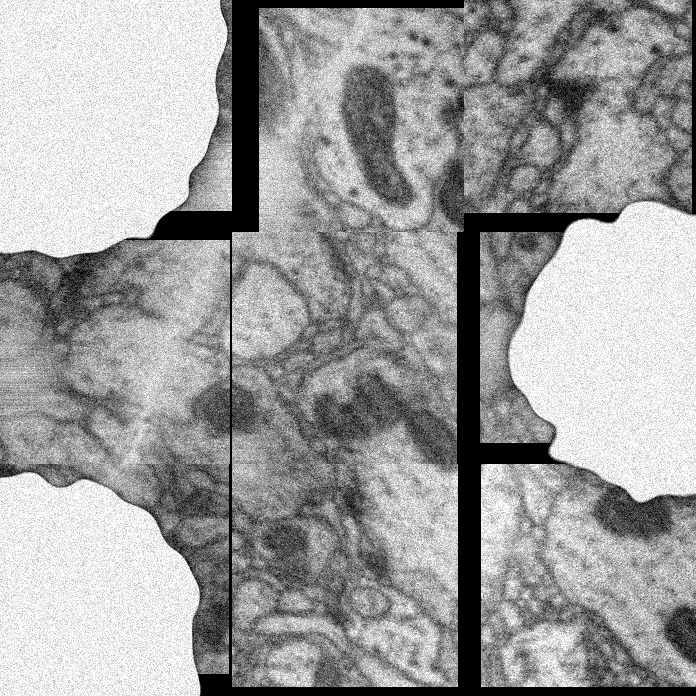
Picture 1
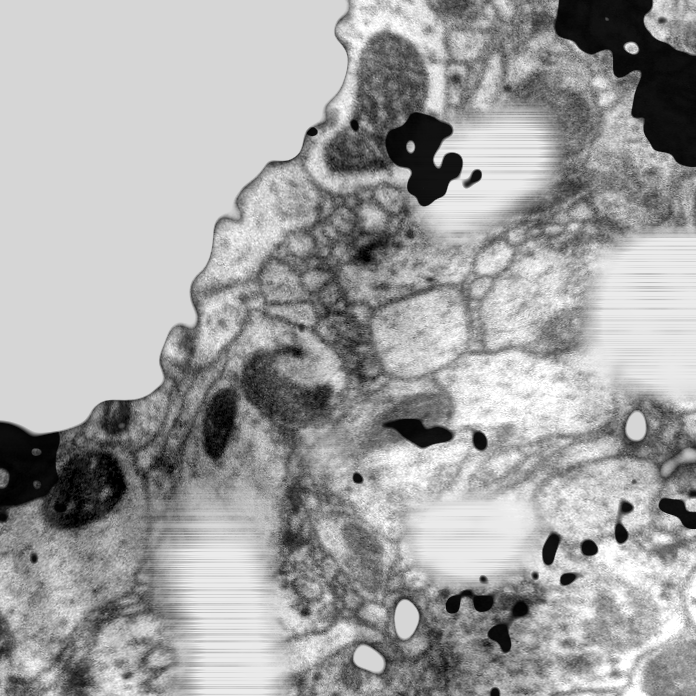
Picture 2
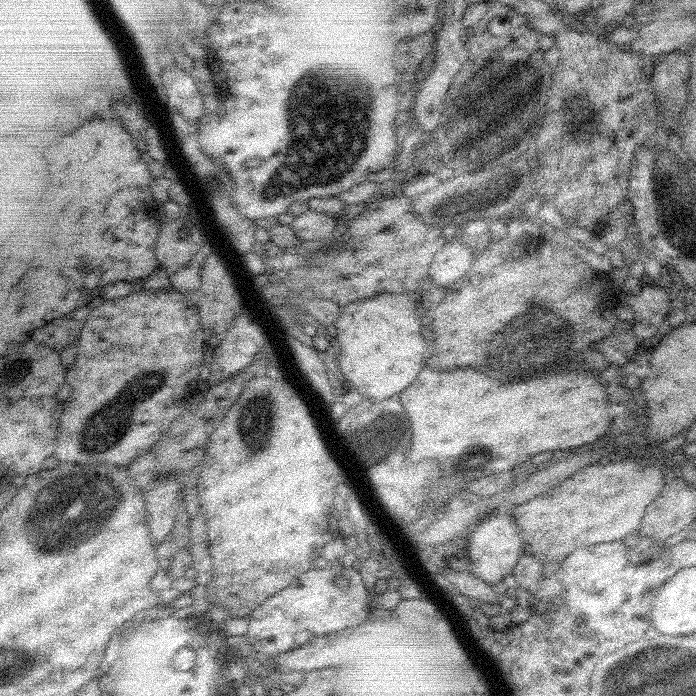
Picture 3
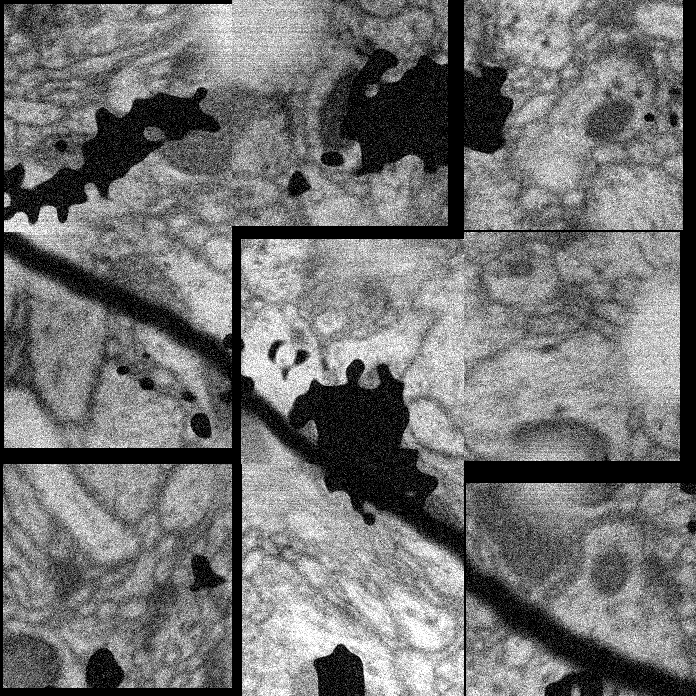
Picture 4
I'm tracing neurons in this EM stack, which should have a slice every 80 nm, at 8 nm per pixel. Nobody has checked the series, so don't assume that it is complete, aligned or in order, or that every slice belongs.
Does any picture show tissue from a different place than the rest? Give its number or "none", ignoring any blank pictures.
none

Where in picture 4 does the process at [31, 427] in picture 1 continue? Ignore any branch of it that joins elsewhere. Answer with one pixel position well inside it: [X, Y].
[135, 441]

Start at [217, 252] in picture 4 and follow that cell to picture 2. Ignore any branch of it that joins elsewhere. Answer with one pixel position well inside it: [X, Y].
[495, 260]

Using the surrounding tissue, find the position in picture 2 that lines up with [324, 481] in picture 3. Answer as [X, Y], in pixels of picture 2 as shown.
[276, 496]

